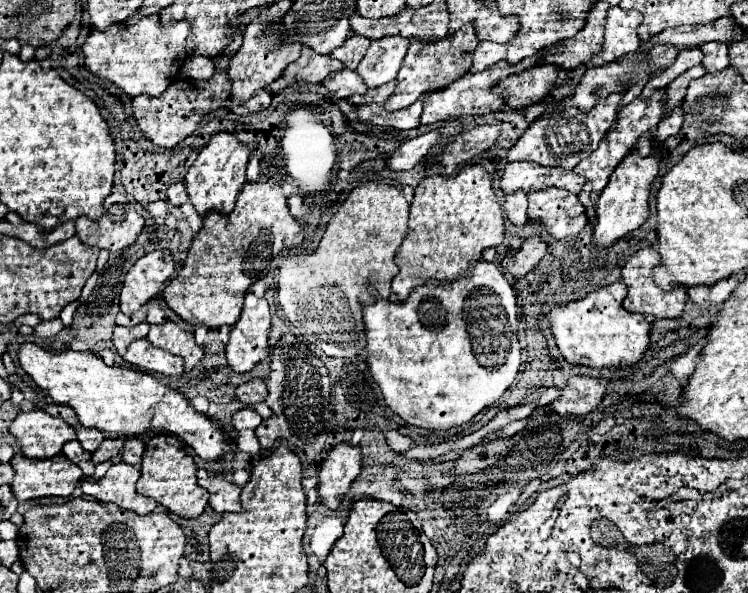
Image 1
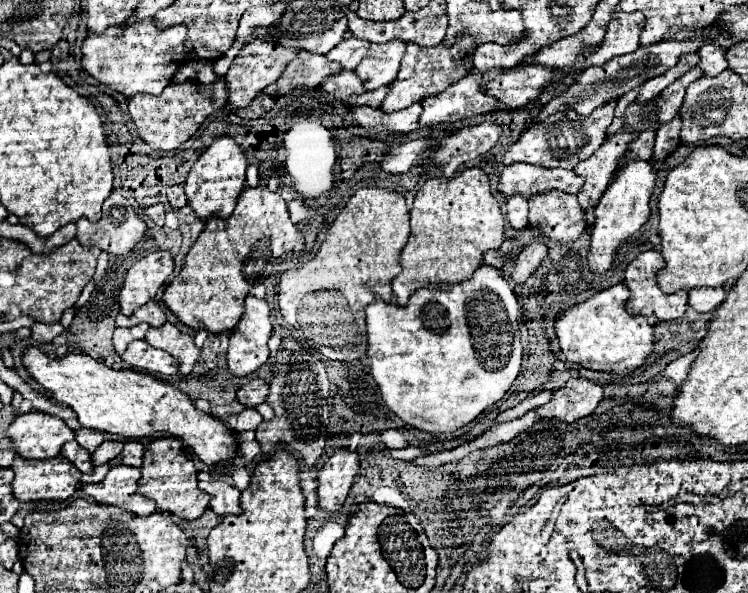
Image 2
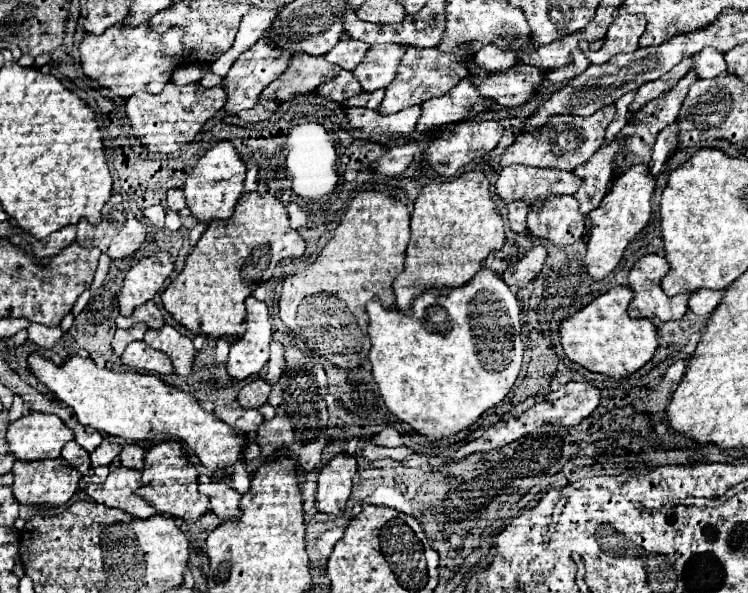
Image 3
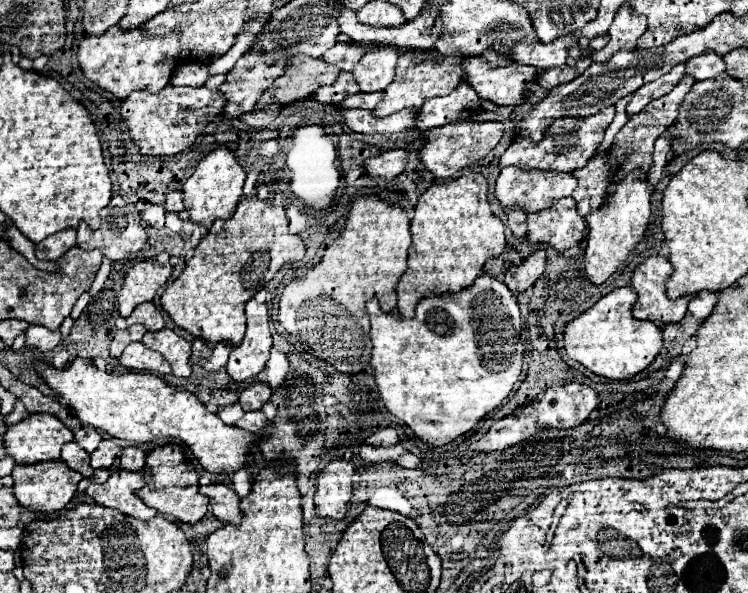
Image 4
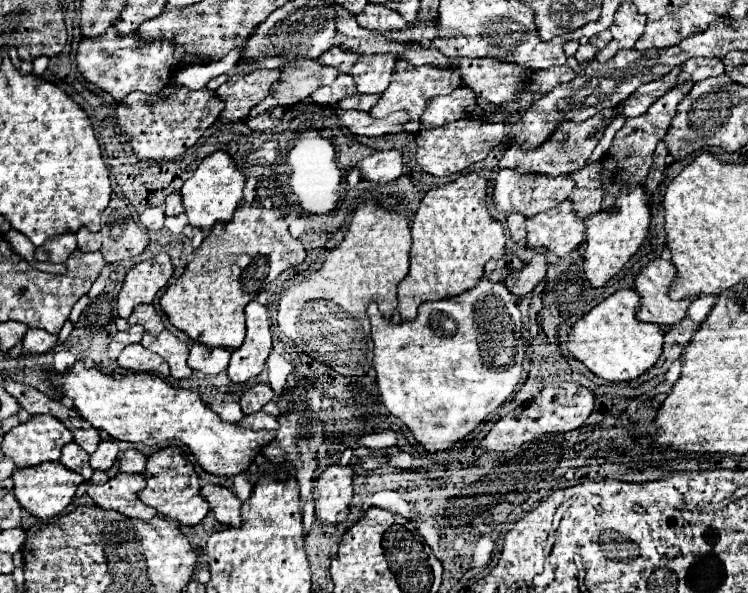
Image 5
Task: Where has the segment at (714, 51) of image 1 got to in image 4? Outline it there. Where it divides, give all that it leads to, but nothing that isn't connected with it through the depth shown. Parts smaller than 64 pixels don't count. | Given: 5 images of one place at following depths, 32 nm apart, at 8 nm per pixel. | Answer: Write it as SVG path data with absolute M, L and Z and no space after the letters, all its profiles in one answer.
M712 52L704 56L696 56L686 62L686 76L692 76L694 80L706 80L706 78L716 78L724 72L724 60L720 56L712 56Z

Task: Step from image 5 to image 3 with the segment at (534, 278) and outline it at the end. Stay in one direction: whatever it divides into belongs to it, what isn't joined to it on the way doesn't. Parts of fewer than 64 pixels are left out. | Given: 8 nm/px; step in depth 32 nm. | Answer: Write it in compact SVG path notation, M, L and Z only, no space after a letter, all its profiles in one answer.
M532 246L514 266L508 266L504 270L504 282L510 288L524 288L528 282L532 282L540 270L544 268L546 260L546 248L544 246Z

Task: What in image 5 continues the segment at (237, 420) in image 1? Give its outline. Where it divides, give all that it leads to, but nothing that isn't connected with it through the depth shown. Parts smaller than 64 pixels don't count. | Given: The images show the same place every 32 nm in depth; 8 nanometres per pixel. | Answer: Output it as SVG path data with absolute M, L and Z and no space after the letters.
M258 412L258 414L252 414L252 416L244 416L240 422L238 422L242 428L250 428L250 430L276 430L278 428L278 420L266 412Z

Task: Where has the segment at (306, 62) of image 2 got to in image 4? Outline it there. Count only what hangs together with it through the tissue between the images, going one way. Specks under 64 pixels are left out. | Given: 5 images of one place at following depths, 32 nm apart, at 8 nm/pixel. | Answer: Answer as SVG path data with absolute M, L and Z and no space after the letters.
M292 56L292 60L286 64L284 74L272 82L272 86L264 92L260 98L260 104L256 104L254 112L260 108L266 108L270 104L292 104L294 100L308 98L324 84L332 84L340 70L332 64L324 64L320 58L308 58L308 56Z

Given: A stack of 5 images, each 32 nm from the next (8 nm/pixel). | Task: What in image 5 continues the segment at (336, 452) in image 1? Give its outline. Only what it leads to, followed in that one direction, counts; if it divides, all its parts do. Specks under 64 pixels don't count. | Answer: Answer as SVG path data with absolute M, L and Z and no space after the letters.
M328 466L314 486L314 504L316 520L322 524L338 526L348 518L352 502L352 478L354 472L350 466Z

